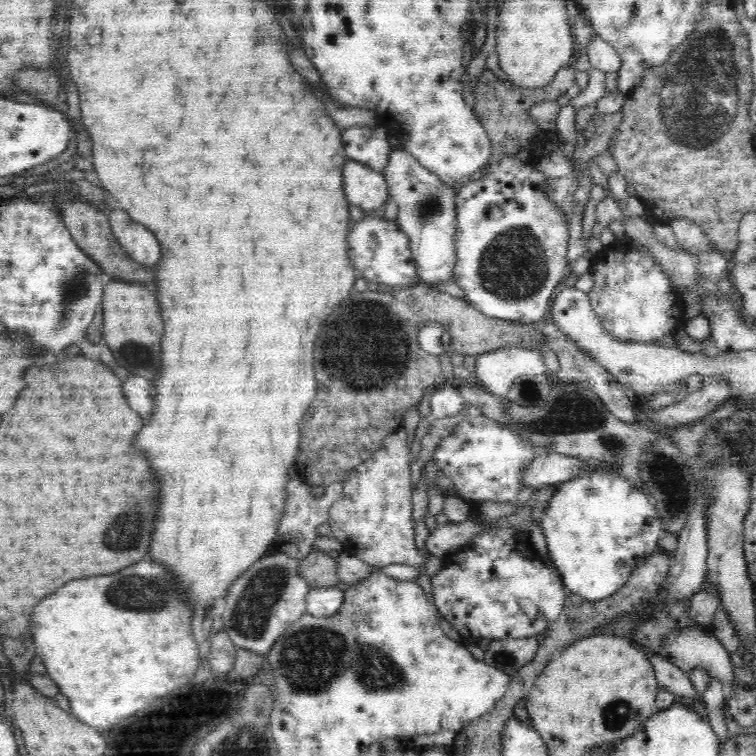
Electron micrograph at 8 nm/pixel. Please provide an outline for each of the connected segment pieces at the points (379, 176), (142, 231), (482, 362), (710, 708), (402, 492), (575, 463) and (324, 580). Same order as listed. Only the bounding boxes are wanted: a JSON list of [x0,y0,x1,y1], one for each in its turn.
[[342,159,390,213],[107,208,160,267],[474,347,549,397],[701,679,732,750],[327,426,426,568],[522,452,596,487],[298,549,343,589]]

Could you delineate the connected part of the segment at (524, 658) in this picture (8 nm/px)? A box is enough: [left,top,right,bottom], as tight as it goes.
[484,636,538,675]

